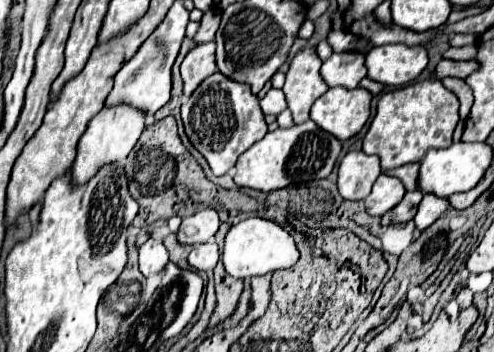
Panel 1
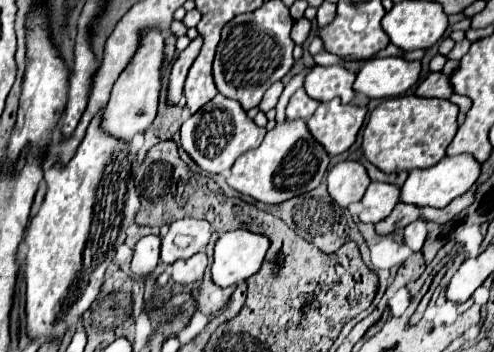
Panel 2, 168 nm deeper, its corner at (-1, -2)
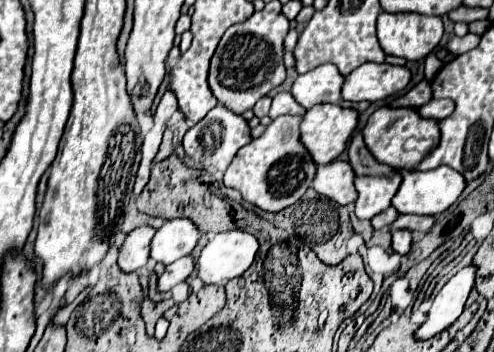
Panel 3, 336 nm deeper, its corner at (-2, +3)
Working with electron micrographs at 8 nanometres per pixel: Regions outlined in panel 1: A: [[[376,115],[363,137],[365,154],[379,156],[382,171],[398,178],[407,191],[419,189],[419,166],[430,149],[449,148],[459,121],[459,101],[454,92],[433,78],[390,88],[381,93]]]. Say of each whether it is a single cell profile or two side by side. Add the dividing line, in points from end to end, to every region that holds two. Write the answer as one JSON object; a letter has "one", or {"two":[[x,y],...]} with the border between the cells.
{"A":{"two":[[418,163],[413,161],[384,171]]}}

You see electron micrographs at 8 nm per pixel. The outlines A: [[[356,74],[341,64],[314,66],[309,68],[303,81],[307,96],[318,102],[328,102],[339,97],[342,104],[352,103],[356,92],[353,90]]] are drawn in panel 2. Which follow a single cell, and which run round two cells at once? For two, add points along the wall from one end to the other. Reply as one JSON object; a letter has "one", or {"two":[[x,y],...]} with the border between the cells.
{"A":"one"}

